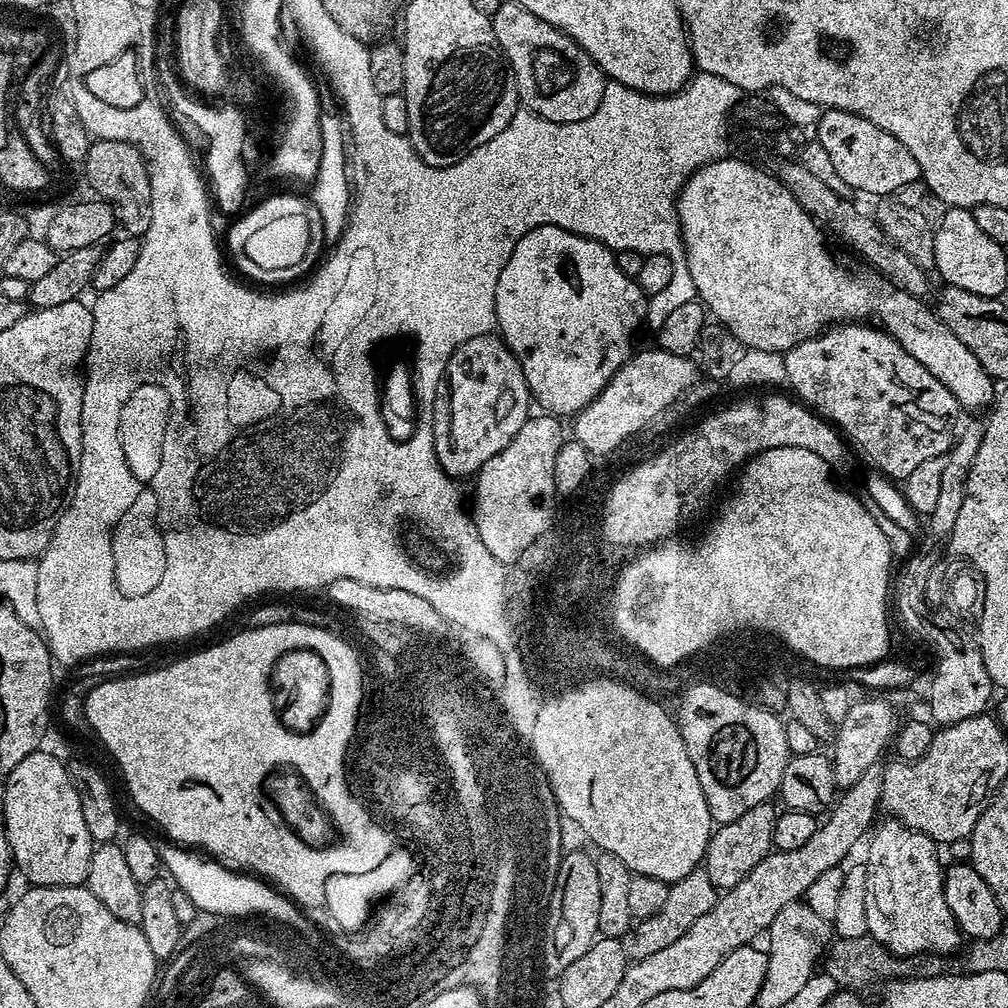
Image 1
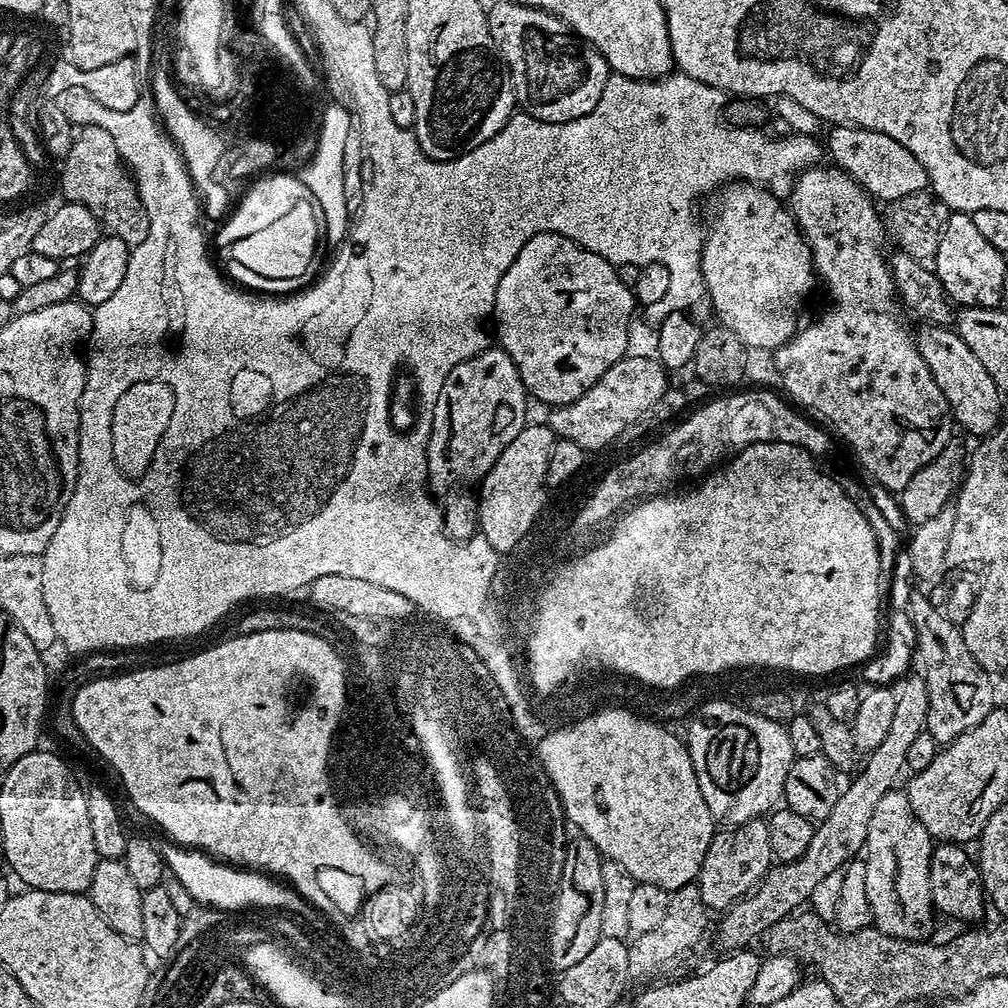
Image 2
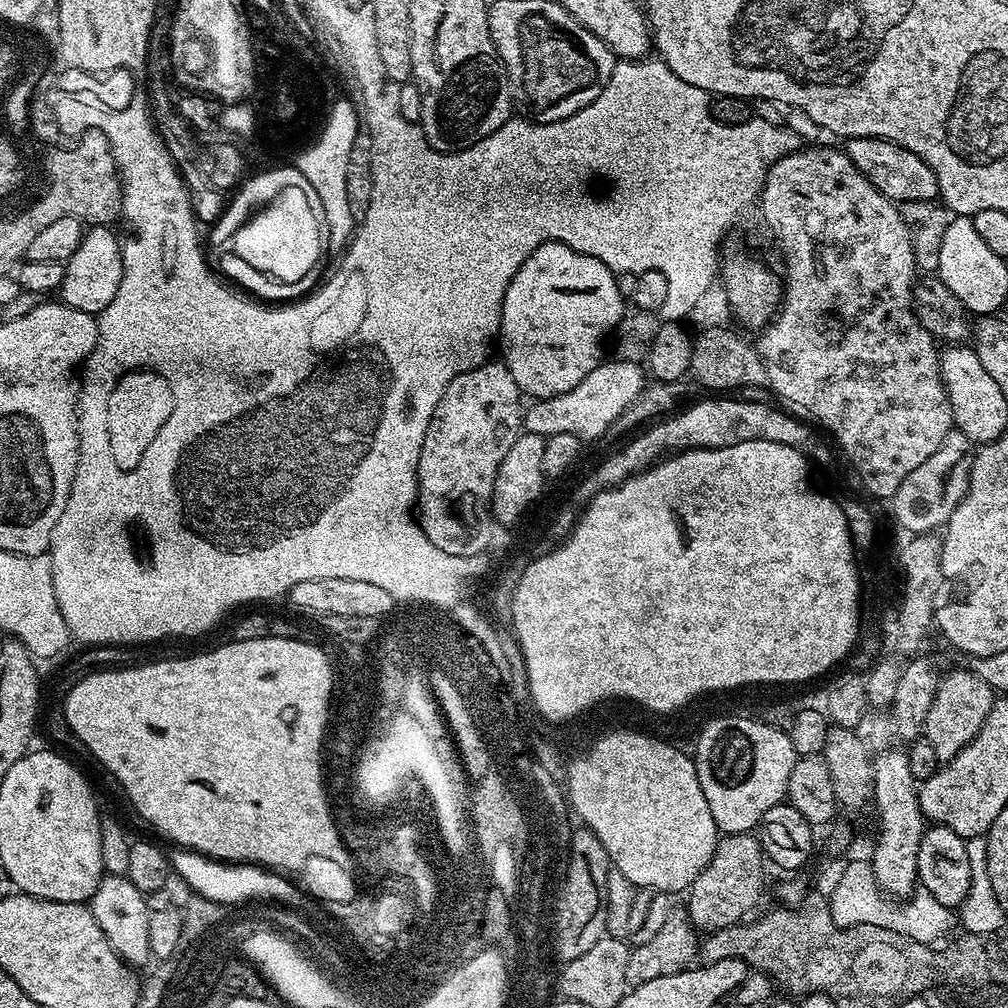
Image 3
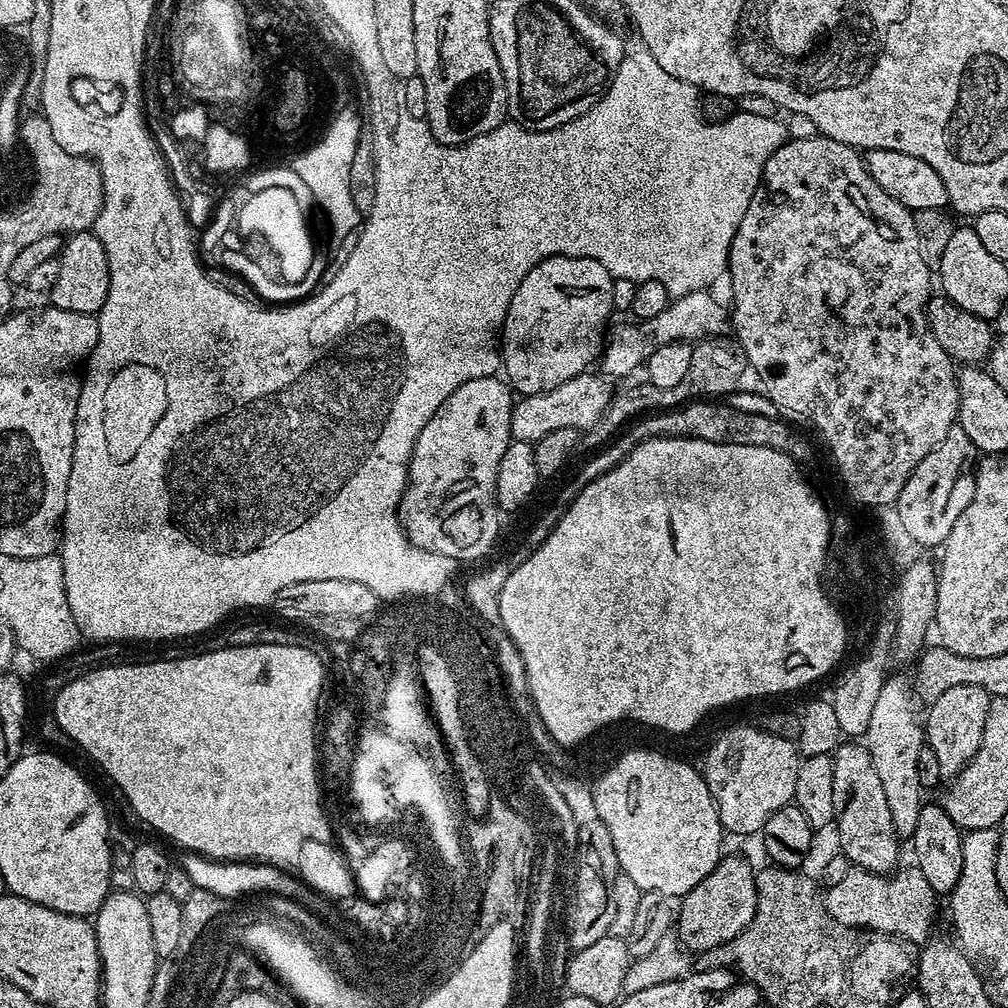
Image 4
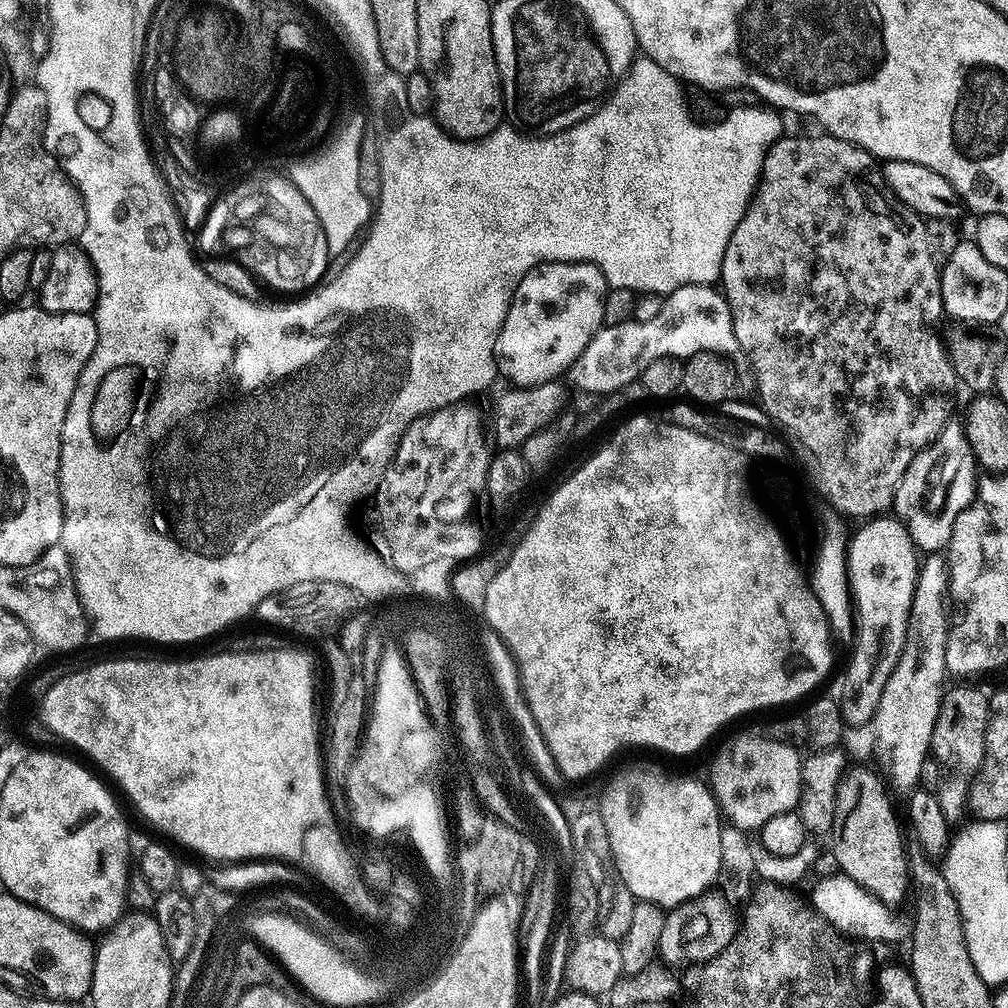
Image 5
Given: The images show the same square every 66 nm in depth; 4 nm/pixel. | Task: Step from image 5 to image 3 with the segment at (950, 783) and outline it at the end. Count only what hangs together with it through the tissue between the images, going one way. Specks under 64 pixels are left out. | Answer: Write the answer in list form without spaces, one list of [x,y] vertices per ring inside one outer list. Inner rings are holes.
[[[960,666],[953,672],[940,676],[940,685],[936,688],[934,702],[930,702],[930,714],[926,714],[926,722],[922,733],[923,739],[934,746],[934,754],[942,762],[947,762],[958,754],[958,750],[965,748],[982,730],[986,718],[992,709],[994,693],[992,688],[978,674]]]

